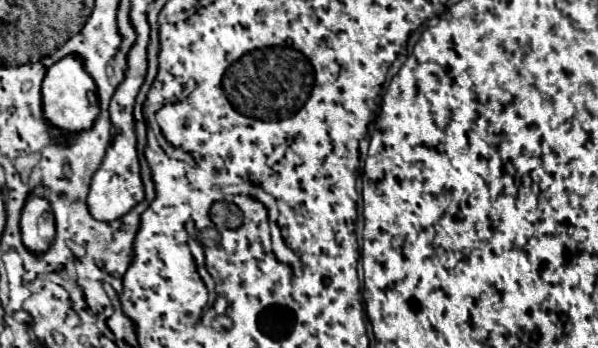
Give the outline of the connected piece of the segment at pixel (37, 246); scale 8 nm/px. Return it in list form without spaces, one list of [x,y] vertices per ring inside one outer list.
[[[31,192],[21,216],[21,238],[31,252],[45,252],[55,236],[55,216],[51,204],[41,194]]]

